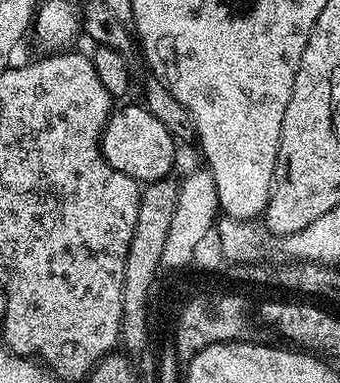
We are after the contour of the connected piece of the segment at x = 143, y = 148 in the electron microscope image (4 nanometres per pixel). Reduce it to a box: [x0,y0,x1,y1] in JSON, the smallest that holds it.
[101,103,178,185]

